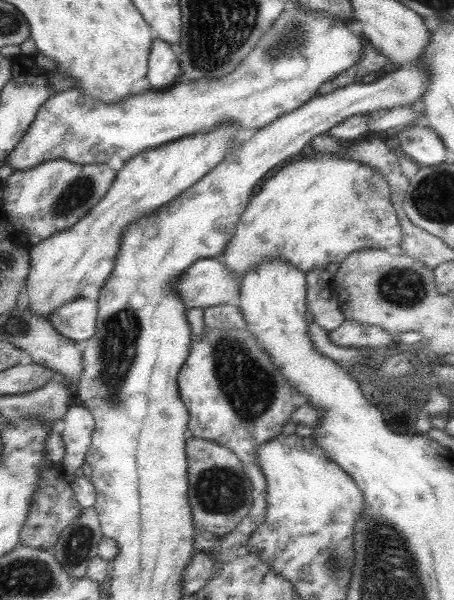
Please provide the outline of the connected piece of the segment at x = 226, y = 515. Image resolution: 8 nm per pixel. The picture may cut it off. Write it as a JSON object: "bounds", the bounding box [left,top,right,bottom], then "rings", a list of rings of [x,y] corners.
{"bounds":[187,436,251,536],"rings":[[[187,436],[187,498],[195,531],[209,531],[223,536],[232,531],[248,513],[251,504],[251,485],[243,472],[240,460],[224,446],[213,441]]]}

